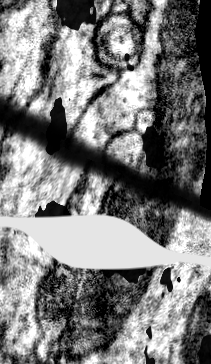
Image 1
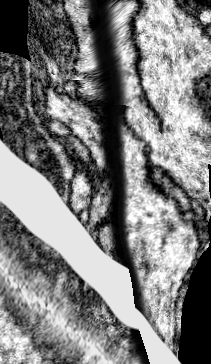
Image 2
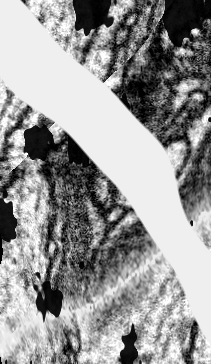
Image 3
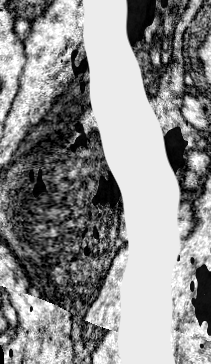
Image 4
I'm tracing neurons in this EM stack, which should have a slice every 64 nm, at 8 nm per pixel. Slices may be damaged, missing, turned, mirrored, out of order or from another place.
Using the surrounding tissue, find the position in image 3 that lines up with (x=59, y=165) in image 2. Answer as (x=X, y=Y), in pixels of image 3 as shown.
(x=203, y=132)

